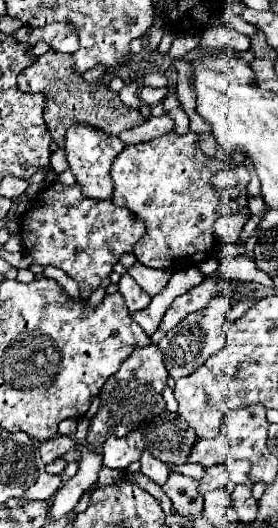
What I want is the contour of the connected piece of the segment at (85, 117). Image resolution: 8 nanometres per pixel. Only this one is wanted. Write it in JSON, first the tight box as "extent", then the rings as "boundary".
{"extent":[19,52,143,148],"boundary":[[[47,52],[37,58],[35,64],[31,64],[27,70],[19,74],[19,88],[21,92],[45,92],[47,104],[45,104],[45,122],[49,126],[49,132],[59,148],[65,144],[65,132],[75,122],[87,122],[107,134],[117,136],[119,132],[133,128],[143,122],[143,116],[139,110],[129,108],[121,102],[117,92],[111,92],[107,84],[103,82],[85,82],[81,74],[73,72],[73,56],[71,54],[59,54],[59,52]]]}

